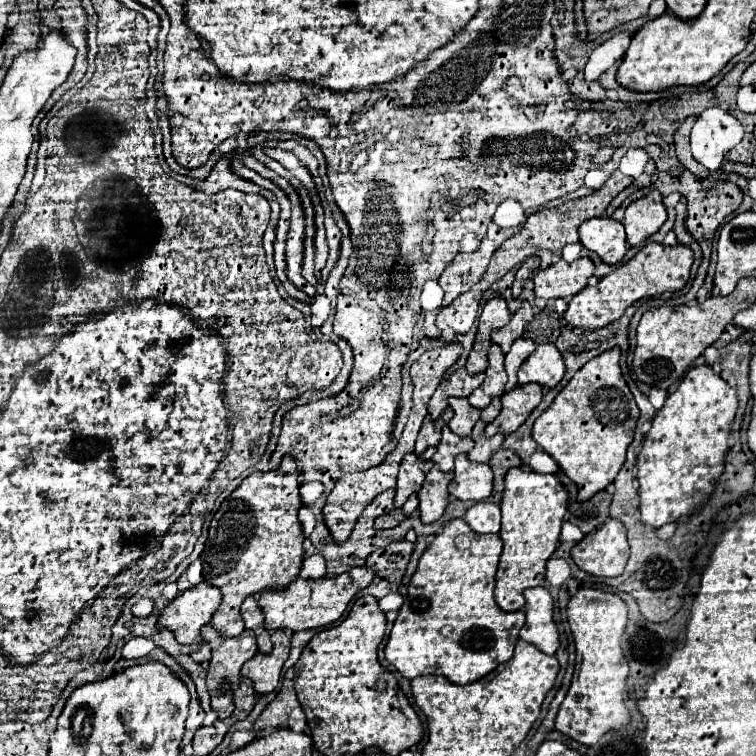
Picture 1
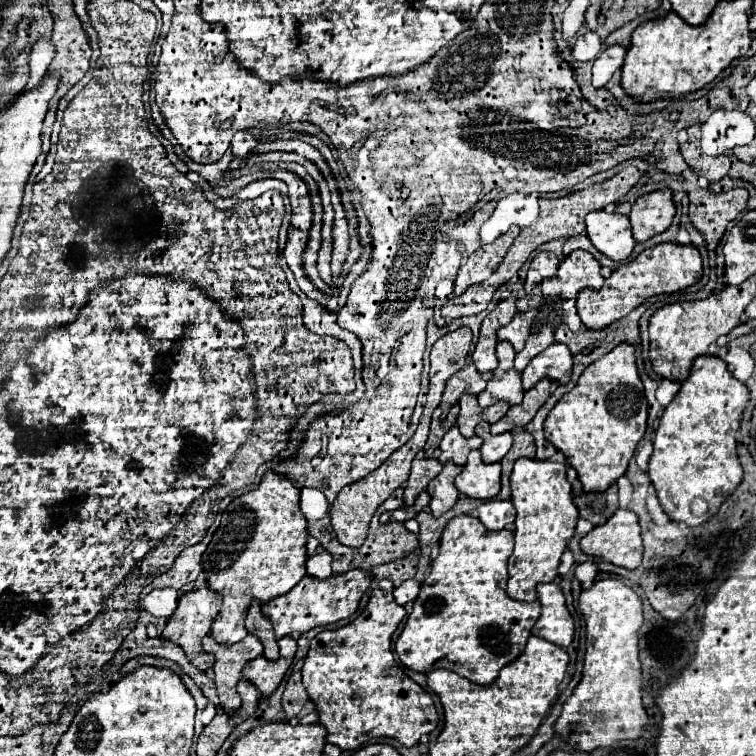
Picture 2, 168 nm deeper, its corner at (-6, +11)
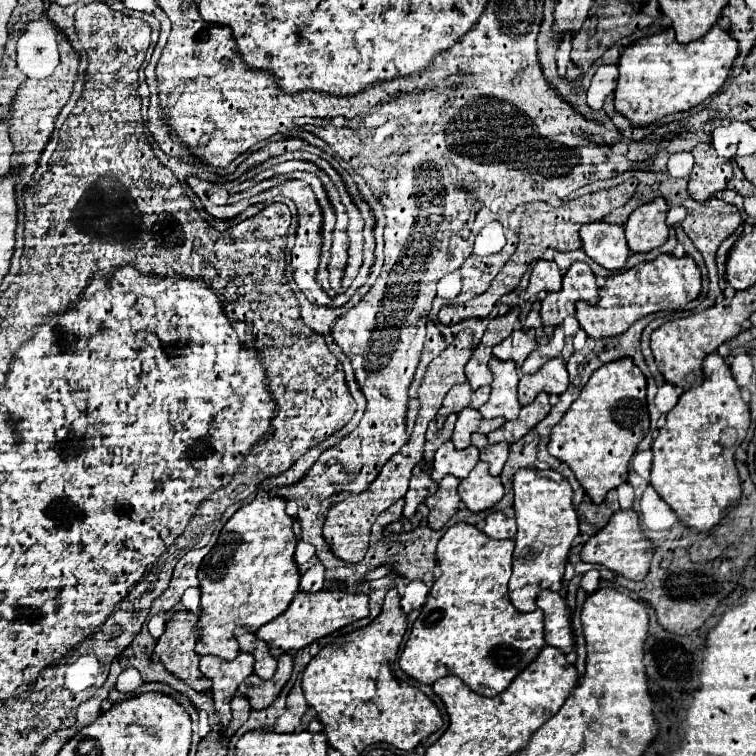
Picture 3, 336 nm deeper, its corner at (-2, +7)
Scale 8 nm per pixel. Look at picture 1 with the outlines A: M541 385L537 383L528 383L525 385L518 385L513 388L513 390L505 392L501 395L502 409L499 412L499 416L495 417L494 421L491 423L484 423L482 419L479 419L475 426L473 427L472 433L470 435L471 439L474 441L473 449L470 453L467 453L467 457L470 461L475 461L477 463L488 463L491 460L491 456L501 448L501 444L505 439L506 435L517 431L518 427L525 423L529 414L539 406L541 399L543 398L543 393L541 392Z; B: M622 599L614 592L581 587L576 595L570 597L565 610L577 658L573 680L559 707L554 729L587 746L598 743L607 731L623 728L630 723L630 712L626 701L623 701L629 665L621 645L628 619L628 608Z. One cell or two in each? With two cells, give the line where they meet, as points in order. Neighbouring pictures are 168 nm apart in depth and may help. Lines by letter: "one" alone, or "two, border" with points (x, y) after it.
A: two, border (486, 424), (484, 432), (488, 436), (497, 432), (505, 435)
B: one

